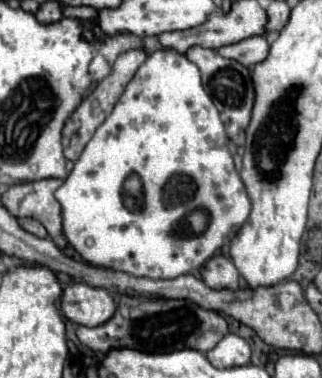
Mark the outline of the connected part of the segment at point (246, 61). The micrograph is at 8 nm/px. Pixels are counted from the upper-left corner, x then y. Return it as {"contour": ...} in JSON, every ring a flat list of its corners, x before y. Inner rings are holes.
{"contour":[[254,35,254,37,248,37,236,45,226,45,226,47,220,47,218,53,222,57,228,57,228,59,234,59,238,63,242,63,244,67,252,67,260,61,264,61,268,57,268,39,266,37,260,37,260,35]]}

